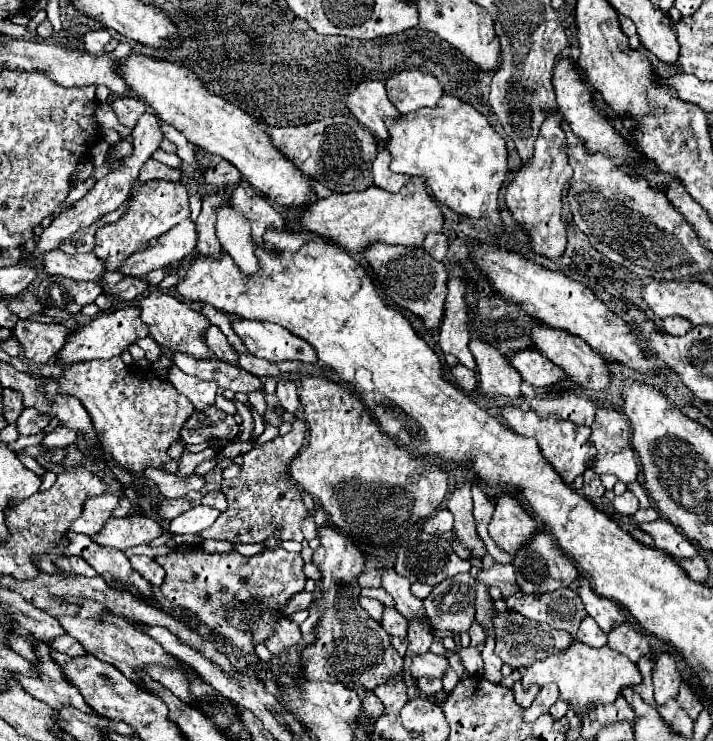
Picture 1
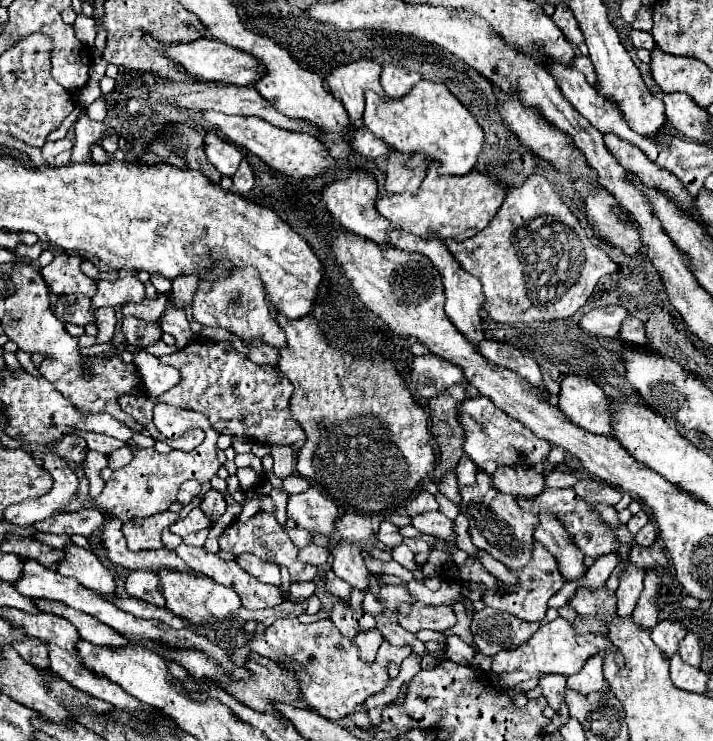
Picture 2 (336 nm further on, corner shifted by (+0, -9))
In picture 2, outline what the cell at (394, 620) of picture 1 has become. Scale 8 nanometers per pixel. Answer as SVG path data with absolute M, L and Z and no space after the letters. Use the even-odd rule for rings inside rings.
M335 542L333 544L333 572L349 582L351 586L363 590L369 586L367 582L367 568L365 568L365 562L363 562L363 556L361 556L361 548L357 544L351 544L351 542Z

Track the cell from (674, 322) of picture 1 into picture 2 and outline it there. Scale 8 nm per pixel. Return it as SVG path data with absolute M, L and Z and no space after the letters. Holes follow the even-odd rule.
M625 318L625 322L621 324L621 330L619 330L619 338L623 342L637 344L637 346L645 346L647 344L645 326L639 320L635 320L635 318Z

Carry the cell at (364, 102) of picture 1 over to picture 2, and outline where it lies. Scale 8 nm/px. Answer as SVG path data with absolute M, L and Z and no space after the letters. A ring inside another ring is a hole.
M361 58L335 68L327 76L327 88L335 98L343 102L345 110L349 112L349 118L355 124L361 124L365 90L383 94L383 88L379 84L379 74L381 74L381 66L377 62Z

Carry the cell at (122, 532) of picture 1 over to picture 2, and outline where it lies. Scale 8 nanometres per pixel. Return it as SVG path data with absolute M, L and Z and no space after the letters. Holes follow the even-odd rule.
M83 508L77 512L61 512L55 518L47 518L45 522L35 522L37 530L41 532L53 532L53 534L81 534L91 536L97 532L103 524L103 514L95 508Z

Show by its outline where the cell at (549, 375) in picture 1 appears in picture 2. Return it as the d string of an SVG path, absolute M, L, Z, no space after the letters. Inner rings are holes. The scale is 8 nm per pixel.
M567 376L561 382L559 408L573 424L593 434L613 434L611 400L591 378Z

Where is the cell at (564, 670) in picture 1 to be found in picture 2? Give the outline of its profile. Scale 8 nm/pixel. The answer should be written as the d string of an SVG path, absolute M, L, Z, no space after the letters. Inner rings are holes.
M557 618L553 622L543 622L539 630L529 638L529 642L521 644L515 650L501 650L493 658L493 672L503 674L503 672L543 672L543 674L563 674L571 676L581 670L585 660L593 654L601 654L611 650L613 644L609 642L607 636L601 636L599 632L589 632L589 634L577 634L573 624L569 624L565 618Z

